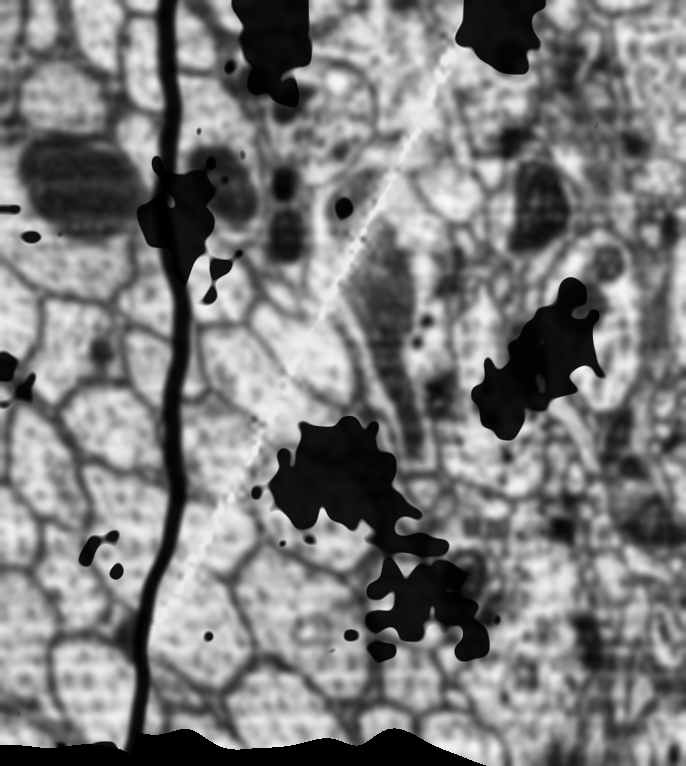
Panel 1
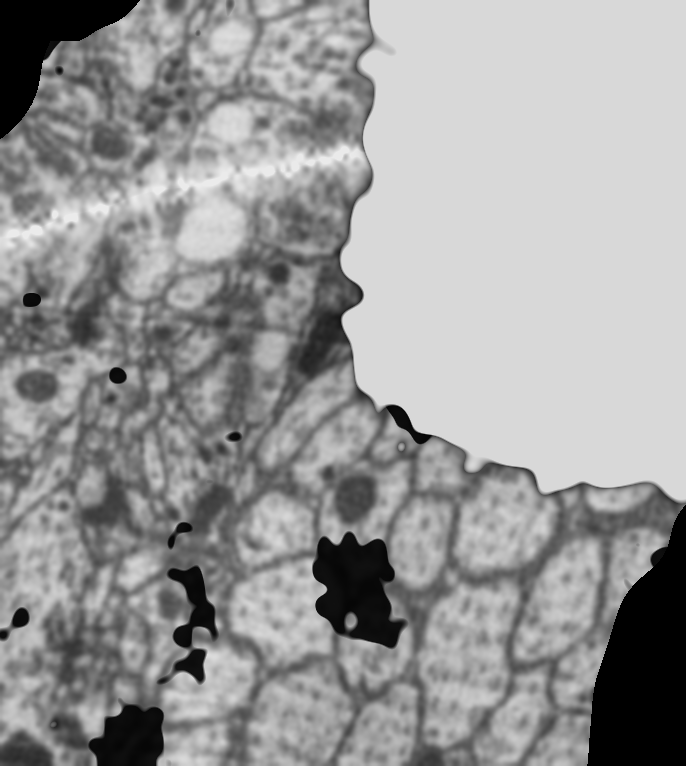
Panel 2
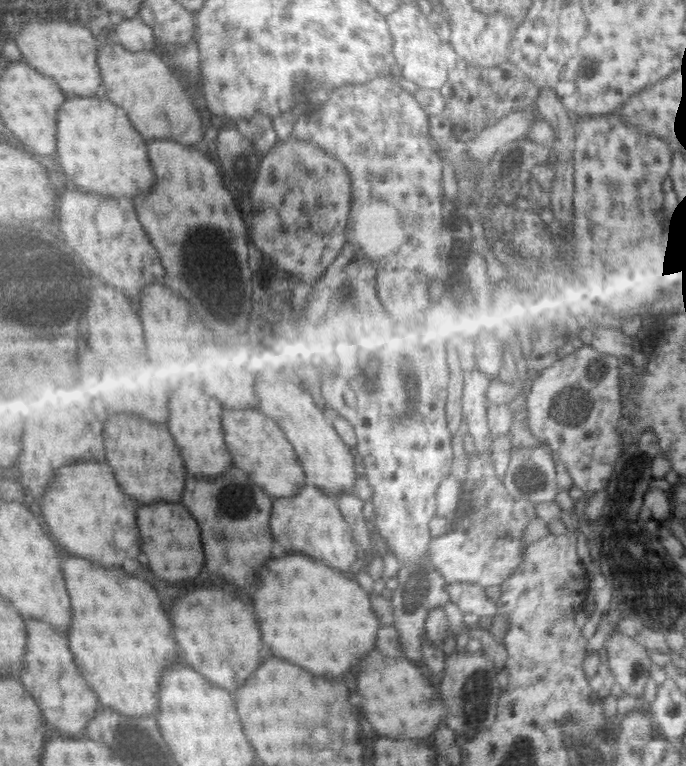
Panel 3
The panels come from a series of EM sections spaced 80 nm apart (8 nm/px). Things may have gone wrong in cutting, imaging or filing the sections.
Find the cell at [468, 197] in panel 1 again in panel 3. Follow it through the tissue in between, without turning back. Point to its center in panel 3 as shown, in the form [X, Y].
[405, 295]

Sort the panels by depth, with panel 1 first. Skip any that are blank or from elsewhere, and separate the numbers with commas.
1, 3, 2

